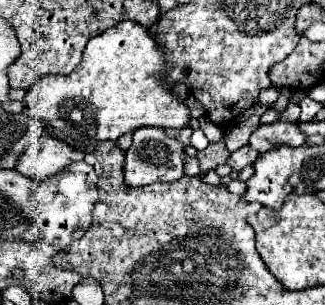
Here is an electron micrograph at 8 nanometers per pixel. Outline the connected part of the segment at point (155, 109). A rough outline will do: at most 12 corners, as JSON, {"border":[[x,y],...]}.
{"border":[[122,21],[26,113],[72,141],[182,129],[164,51]]}

